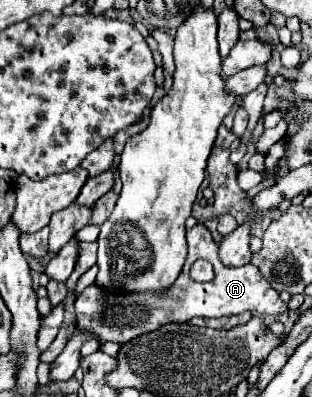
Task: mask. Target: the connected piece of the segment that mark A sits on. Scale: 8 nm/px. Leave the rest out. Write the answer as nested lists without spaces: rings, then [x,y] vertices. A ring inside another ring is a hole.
[[[197,224],[195,228],[187,230],[187,244],[189,244],[189,254],[185,260],[185,266],[171,286],[167,294],[141,294],[141,296],[113,296],[91,284],[89,288],[83,290],[83,294],[75,300],[75,314],[77,314],[77,324],[79,328],[91,330],[95,336],[101,338],[101,342],[129,342],[137,338],[139,334],[153,332],[159,326],[165,326],[169,322],[191,322],[195,316],[205,316],[205,318],[221,318],[221,316],[231,316],[239,312],[253,312],[253,314],[271,314],[279,316],[281,312],[287,310],[287,304],[281,300],[279,292],[271,288],[271,284],[263,278],[259,268],[253,264],[239,266],[239,268],[227,268],[219,260],[219,244],[213,240],[211,230],[205,224]],[[197,258],[205,258],[213,264],[215,268],[215,278],[211,282],[193,282],[189,278],[189,268]]]

